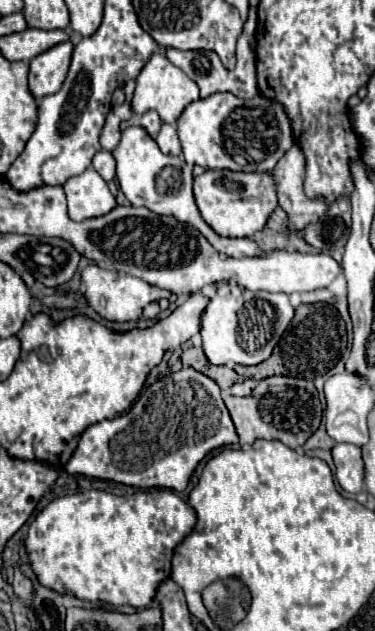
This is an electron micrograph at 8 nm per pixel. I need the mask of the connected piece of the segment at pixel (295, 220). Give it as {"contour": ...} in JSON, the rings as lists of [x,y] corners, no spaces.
{"contour":[[[297,144],[277,162],[273,168],[277,178],[277,196],[281,208],[289,216],[289,230],[303,230],[309,222],[317,222],[329,208],[323,200],[309,200],[303,194],[303,176],[305,176],[305,158]]]}

